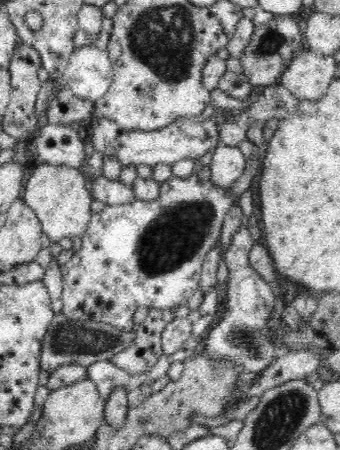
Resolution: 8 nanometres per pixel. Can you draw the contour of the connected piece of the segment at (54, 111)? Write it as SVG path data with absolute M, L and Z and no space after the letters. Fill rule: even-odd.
M65 86L62 90L56 93L56 96L52 101L49 102L47 107L47 118L49 124L60 124L60 125L74 125L80 126L82 125L82 121L86 121L86 119L90 119L90 115L95 118L95 115L92 114L92 110L94 108L94 103L90 100L85 100L76 96L73 91Z

